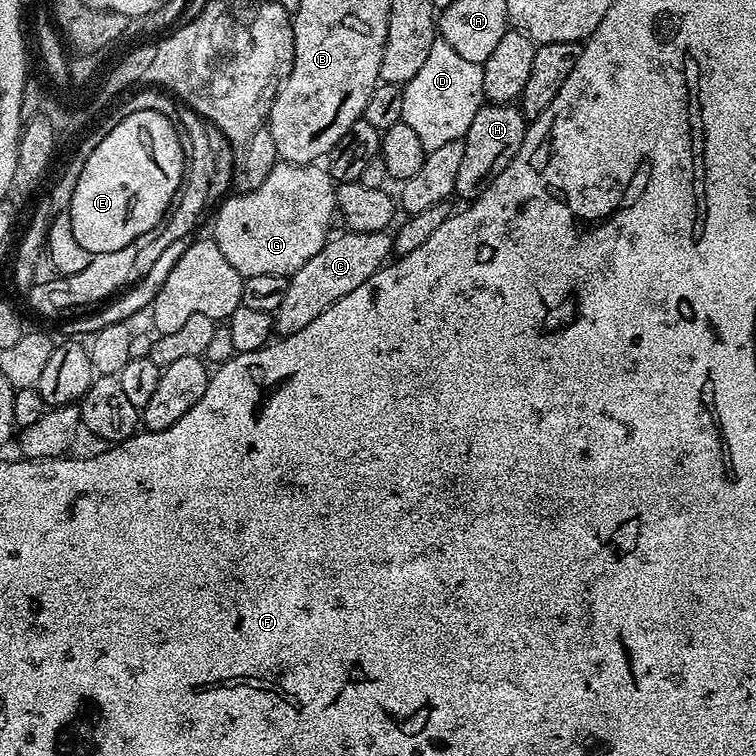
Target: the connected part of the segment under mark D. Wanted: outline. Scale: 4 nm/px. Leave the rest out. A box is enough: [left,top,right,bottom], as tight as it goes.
[402,39,486,153]

